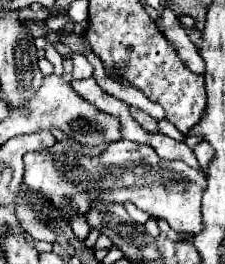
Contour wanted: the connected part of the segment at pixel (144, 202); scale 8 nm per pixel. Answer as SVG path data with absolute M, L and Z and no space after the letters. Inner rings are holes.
M53 130L59 138L51 148L27 152L23 184L29 192L43 196L53 210L69 224L73 234L83 242L89 234L87 212L95 200L135 204L149 216L169 222L175 232L197 234L201 230L201 194L205 190L205 174L189 168L185 162L161 160L149 144L117 140L97 156L87 156L73 138Z

